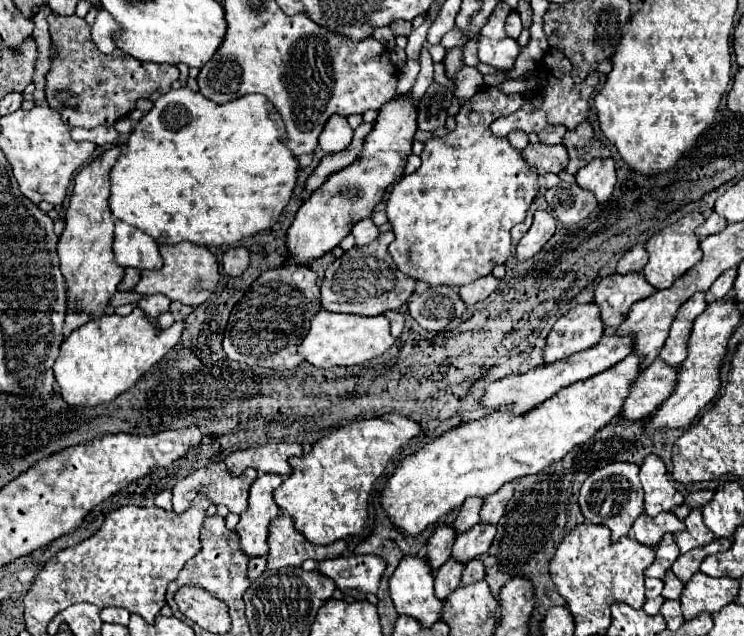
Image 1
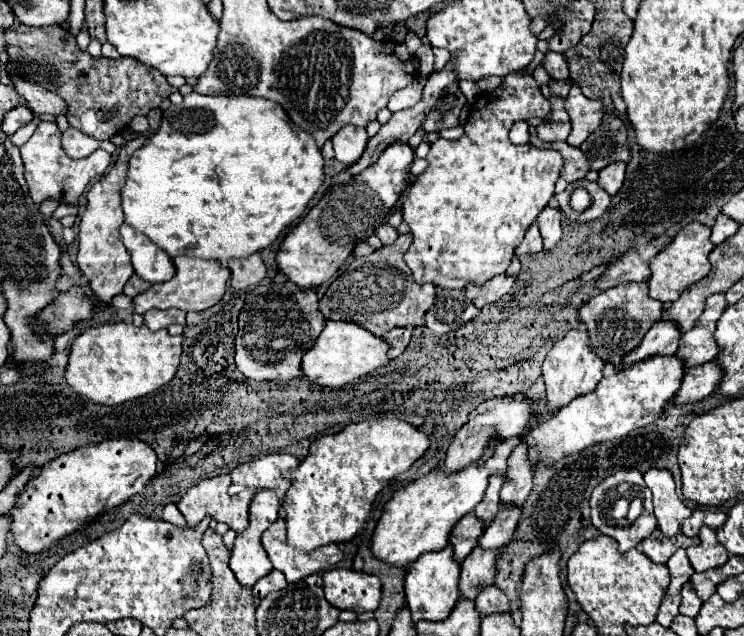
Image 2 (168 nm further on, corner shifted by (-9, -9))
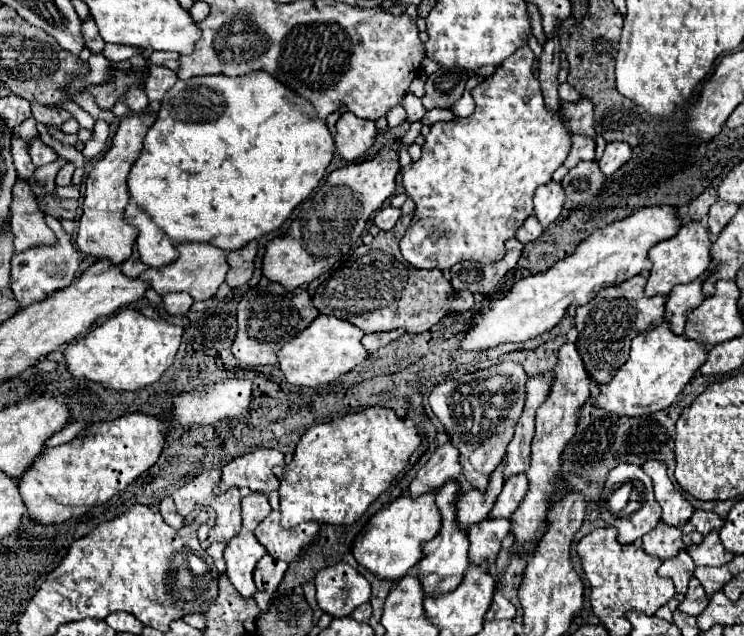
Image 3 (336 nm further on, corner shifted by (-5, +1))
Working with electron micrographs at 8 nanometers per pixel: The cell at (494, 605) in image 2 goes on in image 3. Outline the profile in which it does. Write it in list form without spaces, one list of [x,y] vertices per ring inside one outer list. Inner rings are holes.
[[[496,593],[492,605],[486,613],[486,619],[512,619],[514,613],[516,613],[514,605],[502,593]]]

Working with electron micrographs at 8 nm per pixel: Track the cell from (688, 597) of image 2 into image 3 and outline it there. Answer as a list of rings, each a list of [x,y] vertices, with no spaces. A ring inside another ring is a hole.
[[[692,577],[690,585],[688,585],[688,593],[684,595],[684,601],[678,605],[678,609],[696,617],[706,605],[708,605],[708,597],[706,597],[700,581],[696,577]]]

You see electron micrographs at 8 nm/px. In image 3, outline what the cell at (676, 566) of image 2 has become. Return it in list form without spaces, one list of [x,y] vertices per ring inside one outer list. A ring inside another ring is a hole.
[[[678,551],[676,557],[666,559],[666,561],[660,565],[658,573],[660,573],[662,577],[670,577],[670,579],[674,581],[674,587],[676,587],[678,593],[686,593],[688,581],[690,581],[690,577],[692,577],[694,569],[696,569],[696,565],[694,565],[692,557],[688,557],[686,551]]]

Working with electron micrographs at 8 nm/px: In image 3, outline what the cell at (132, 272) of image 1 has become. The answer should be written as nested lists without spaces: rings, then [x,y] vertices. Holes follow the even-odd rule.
[[[134,249],[134,253],[132,253],[132,257],[128,259],[128,261],[124,261],[122,263],[122,273],[126,275],[126,277],[130,277],[130,279],[136,279],[142,271],[146,271],[148,267],[140,261],[140,257],[138,257],[138,253],[136,253],[136,249]]]

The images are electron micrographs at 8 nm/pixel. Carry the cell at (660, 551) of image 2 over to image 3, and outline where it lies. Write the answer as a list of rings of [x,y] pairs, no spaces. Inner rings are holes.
[[[660,521],[650,533],[642,537],[642,547],[648,555],[660,557],[660,559],[670,559],[674,557],[680,549],[686,549],[692,543],[700,543],[702,535],[700,533],[682,533],[678,527],[668,527],[664,521]]]

